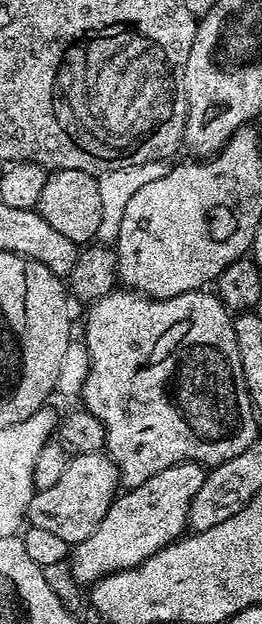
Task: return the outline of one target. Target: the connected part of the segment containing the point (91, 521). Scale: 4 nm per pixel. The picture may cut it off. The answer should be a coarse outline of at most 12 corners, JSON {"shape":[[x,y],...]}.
{"shape":[[100,451],[73,454],[27,522],[69,545],[98,529],[120,486]]}

